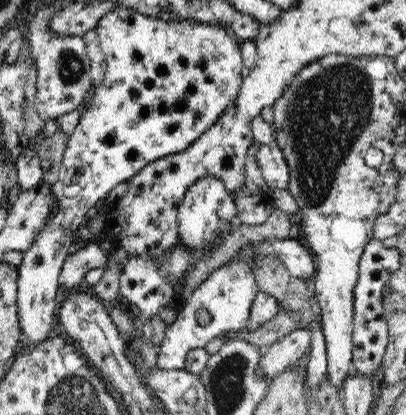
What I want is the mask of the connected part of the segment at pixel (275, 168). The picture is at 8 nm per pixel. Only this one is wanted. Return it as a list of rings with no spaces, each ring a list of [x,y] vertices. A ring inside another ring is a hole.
[[[258,145],[258,149],[254,153],[254,160],[256,160],[258,170],[270,188],[287,189],[290,170],[288,170],[288,164],[286,164],[282,152],[276,145]]]

